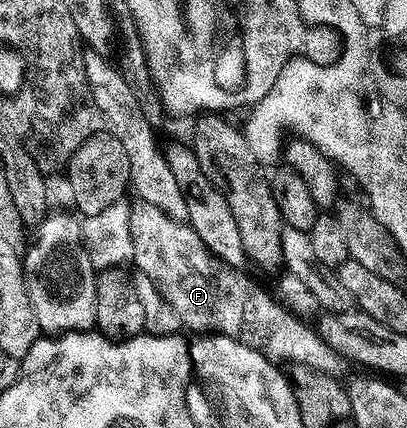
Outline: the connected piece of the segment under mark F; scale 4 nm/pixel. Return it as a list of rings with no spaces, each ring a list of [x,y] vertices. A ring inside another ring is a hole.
[[[138,201],[131,209],[131,233],[135,249],[133,266],[153,281],[158,292],[176,309],[176,313],[180,313],[183,324],[187,328],[191,327],[194,333],[227,335],[256,349],[264,358],[271,361],[283,359],[283,364],[286,365],[291,363],[312,365],[329,375],[339,374],[338,370],[344,366],[344,360],[319,338],[317,330],[304,324],[307,322],[283,306],[273,294],[270,296],[264,288],[257,287],[245,275],[247,273],[245,270],[220,261],[220,257],[212,254],[204,245],[204,241],[196,237],[189,223],[168,217],[168,213],[156,209],[156,205]]]

